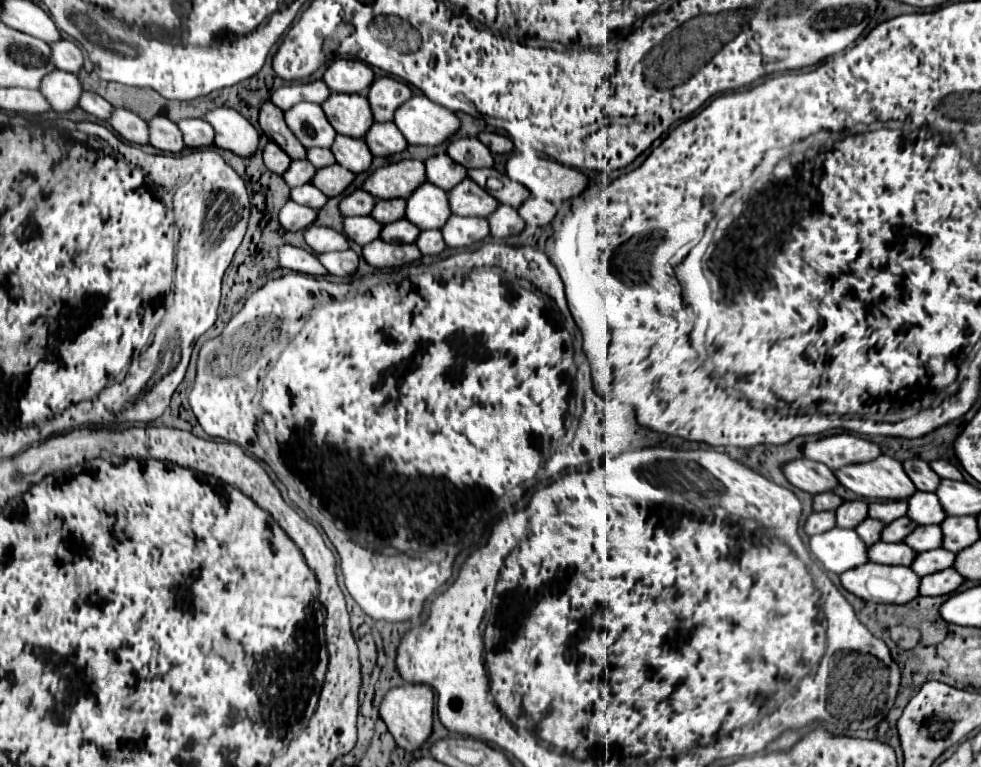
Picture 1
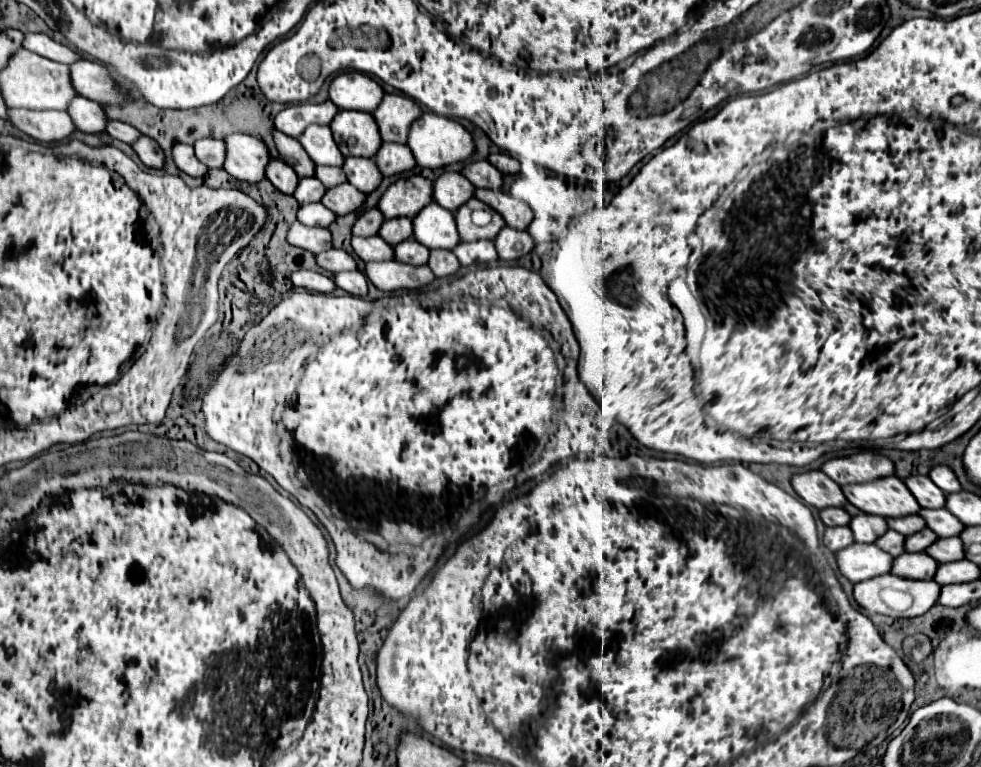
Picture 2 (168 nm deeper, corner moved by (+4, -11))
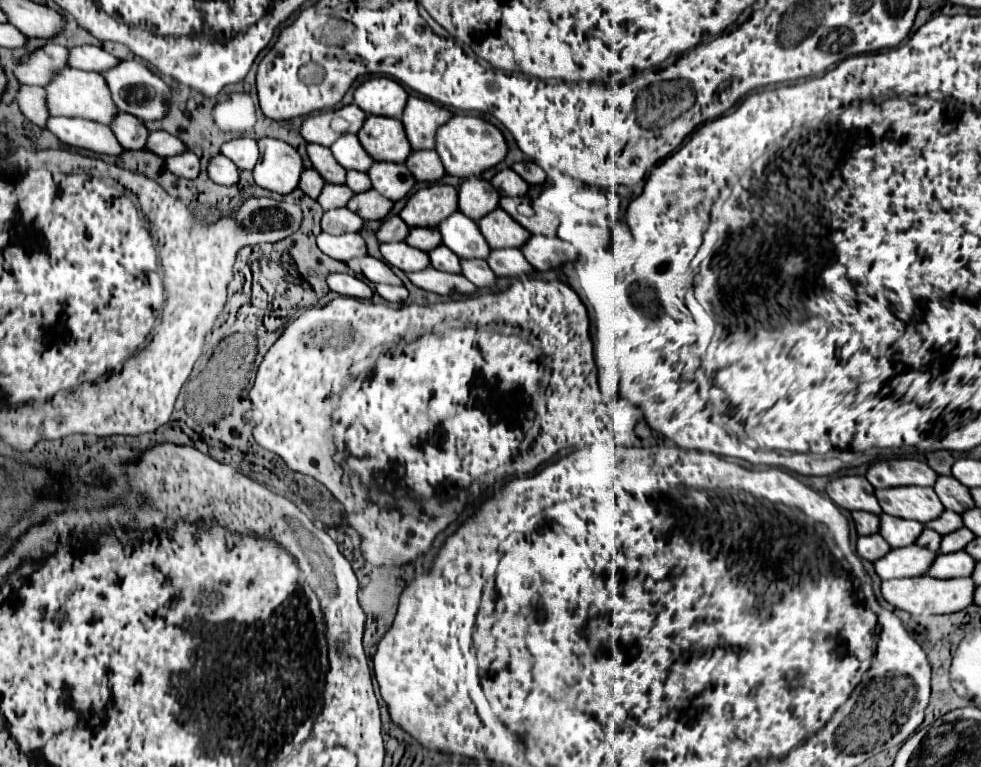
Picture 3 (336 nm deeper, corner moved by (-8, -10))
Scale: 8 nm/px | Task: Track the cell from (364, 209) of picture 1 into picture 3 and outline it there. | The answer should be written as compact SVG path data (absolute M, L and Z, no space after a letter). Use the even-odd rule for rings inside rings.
M390 216L380 224L376 238L378 242L400 242L404 240L406 234L408 234L408 224L404 224L400 216Z

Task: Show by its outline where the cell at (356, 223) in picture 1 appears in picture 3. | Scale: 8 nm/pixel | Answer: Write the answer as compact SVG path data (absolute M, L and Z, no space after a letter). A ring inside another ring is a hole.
M388 242L380 244L380 252L384 260L404 272L416 272L428 266L428 254L422 250L416 250L404 242Z

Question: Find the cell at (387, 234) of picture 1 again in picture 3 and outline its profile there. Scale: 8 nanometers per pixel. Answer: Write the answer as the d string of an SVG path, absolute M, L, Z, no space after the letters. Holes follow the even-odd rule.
M436 246L434 250L428 252L428 256L430 256L432 268L452 272L452 274L460 274L460 258L452 250L448 250L446 246Z

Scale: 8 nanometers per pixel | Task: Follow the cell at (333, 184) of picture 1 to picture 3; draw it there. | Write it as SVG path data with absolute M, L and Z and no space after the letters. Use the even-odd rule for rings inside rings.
M366 190L366 192L354 194L346 208L356 212L364 220L382 220L390 212L392 200L380 196L376 190Z

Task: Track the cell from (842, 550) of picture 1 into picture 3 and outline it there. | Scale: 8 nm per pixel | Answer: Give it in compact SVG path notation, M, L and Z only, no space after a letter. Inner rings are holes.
M916 544L904 548L892 548L888 554L884 554L874 562L874 570L880 576L880 580L920 576L928 572L932 556L936 556L936 552L930 552Z

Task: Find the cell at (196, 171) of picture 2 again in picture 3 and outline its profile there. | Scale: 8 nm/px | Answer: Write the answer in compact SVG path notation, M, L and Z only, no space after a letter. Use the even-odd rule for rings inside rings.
M218 154L214 158L210 158L208 162L208 178L216 184L236 184L238 182L238 168L232 164L232 160L228 160L226 156Z

